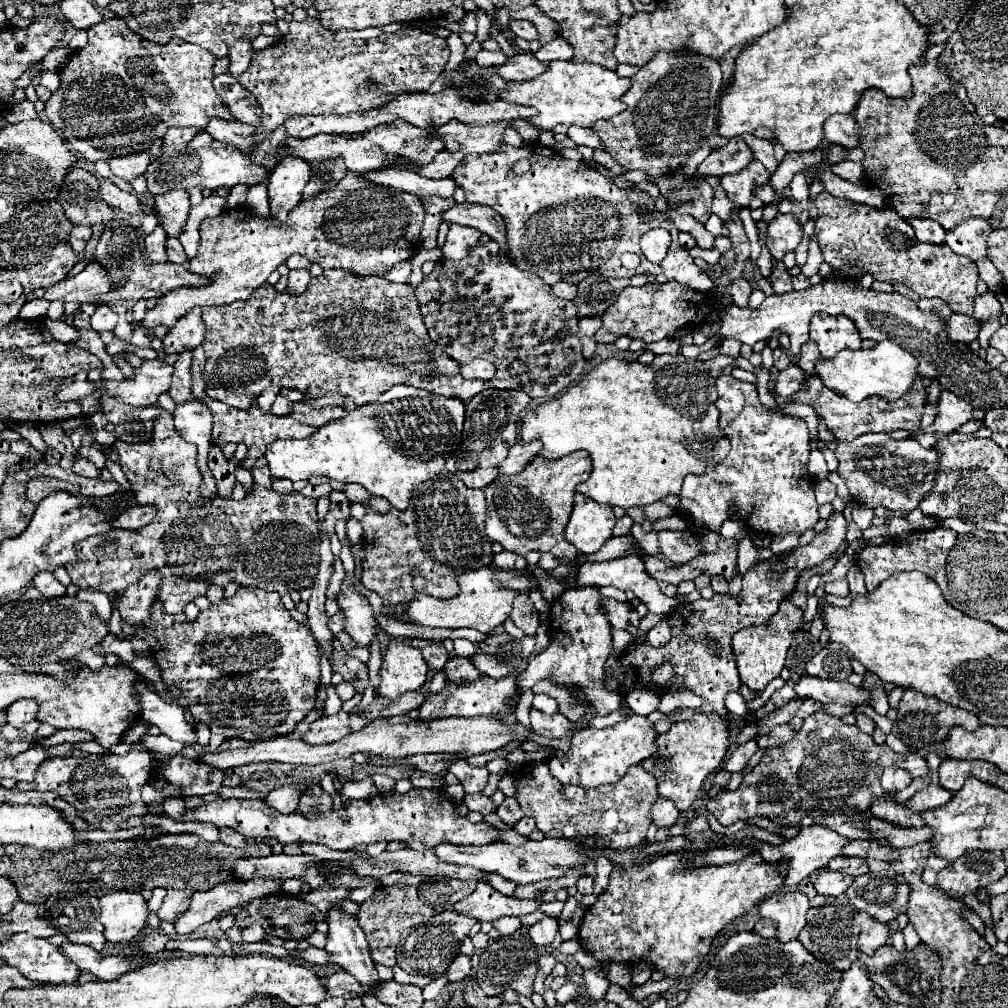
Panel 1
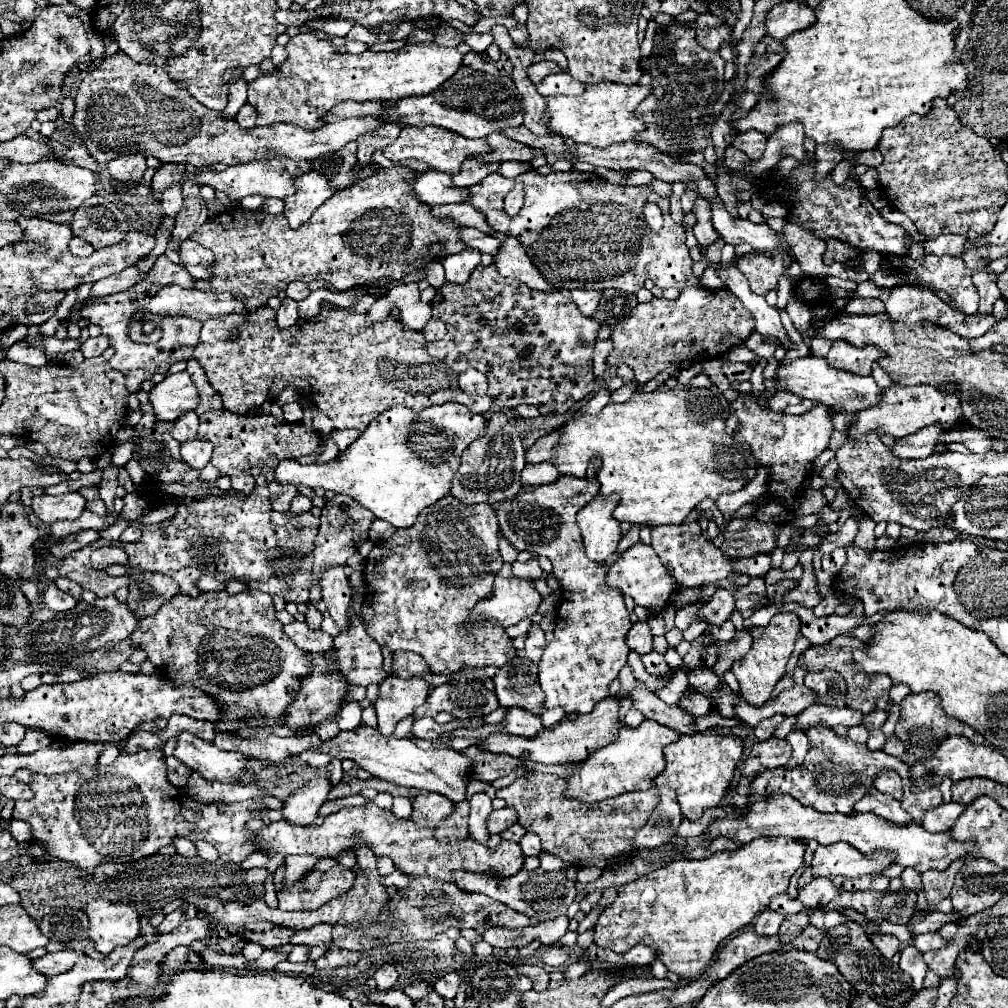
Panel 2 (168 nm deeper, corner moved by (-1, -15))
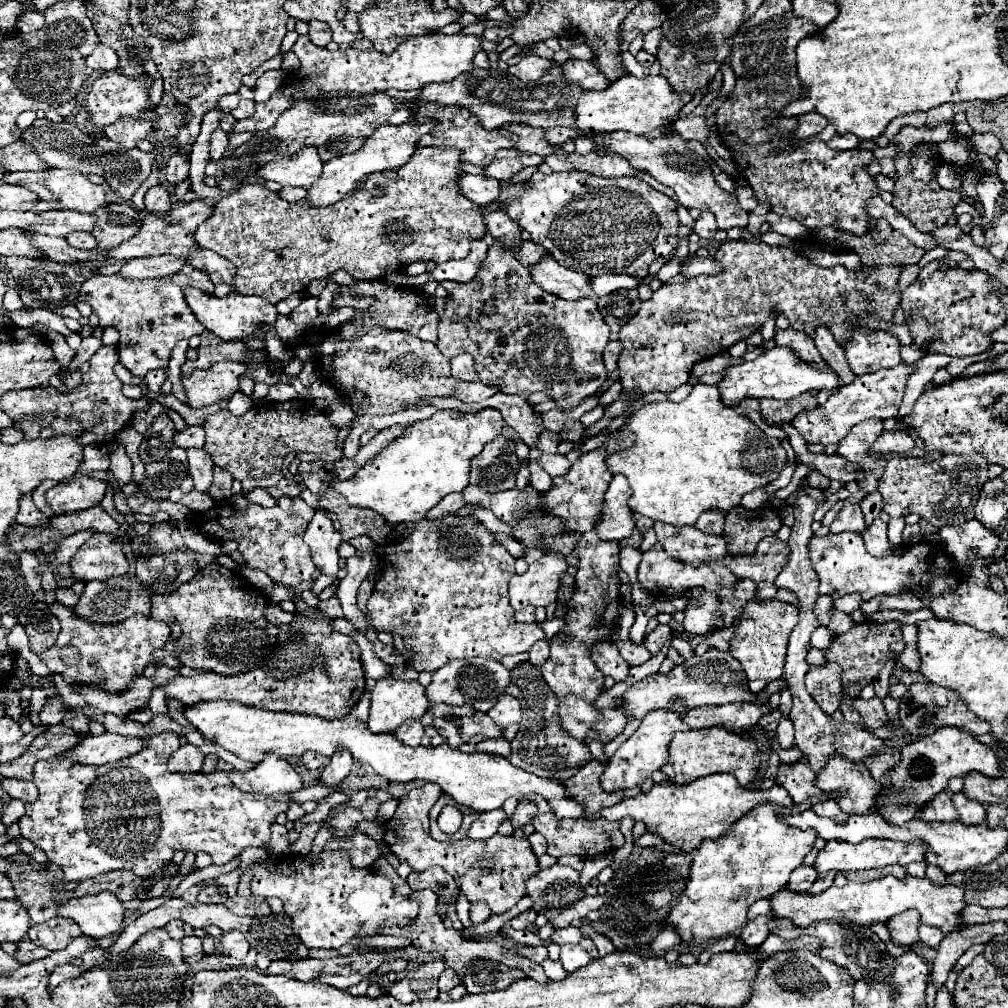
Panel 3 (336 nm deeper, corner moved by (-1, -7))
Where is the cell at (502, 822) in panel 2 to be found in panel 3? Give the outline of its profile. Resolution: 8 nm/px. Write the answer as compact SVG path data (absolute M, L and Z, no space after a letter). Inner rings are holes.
M520 802L516 812L514 812L514 816L512 816L512 824L516 828L522 828L522 826L530 824L536 818L536 812L538 812L536 804L532 804L532 802Z

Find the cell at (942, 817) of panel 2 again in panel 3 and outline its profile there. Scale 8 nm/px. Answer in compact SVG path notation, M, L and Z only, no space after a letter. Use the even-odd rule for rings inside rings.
M962 792L954 794L952 802L954 802L954 806L956 806L958 814L960 814L962 824L984 824L986 812L984 812L984 806L980 802L966 798Z

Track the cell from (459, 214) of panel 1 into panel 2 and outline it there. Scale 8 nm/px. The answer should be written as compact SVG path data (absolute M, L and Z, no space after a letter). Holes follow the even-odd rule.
M506 236L502 240L502 246L492 258L496 270L502 276L516 278L534 290L552 290L552 284L548 284L544 276L534 268L534 264L526 256L526 250L520 246L520 242L514 236Z

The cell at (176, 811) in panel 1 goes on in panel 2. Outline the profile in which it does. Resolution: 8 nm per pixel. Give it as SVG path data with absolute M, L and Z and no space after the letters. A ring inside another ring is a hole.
M196 841L194 844L197 848L197 855L202 859L207 862L214 862L218 859L218 852L211 844L205 841Z

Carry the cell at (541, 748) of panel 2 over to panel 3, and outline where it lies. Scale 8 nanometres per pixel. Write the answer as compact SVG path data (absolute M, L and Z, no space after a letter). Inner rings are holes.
M708 650L704 656L690 660L690 664L680 664L674 666L674 672L670 674L652 674L634 684L626 694L626 702L618 704L628 718L642 718L644 714L658 710L658 708L668 708L672 702L682 702L686 706L722 706L730 702L756 702L764 704L772 692L782 692L786 684L782 680L772 682L762 690L760 694L750 692L748 680L744 676L744 670L740 662L730 654L730 652L720 652L720 650Z

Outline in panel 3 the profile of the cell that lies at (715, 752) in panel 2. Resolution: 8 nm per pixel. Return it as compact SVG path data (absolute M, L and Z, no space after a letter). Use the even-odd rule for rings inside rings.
M722 726L712 728L698 728L690 732L678 732L670 744L670 758L662 772L674 782L674 784L690 784L692 780L700 776L708 776L714 772L728 772L738 778L742 786L752 782L756 778L760 766L758 746L752 738L740 736L736 732L730 732Z

